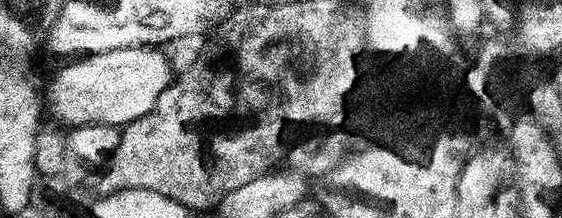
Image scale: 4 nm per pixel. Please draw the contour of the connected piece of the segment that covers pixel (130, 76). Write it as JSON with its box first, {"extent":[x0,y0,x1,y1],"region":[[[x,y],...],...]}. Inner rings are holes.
{"extent":[44,47,170,129],"region":[[[154,47],[112,49],[95,55],[75,58],[62,67],[44,95],[48,115],[55,124],[66,129],[103,123],[116,128],[144,117],[156,105],[160,93],[170,86],[170,63]]]}

